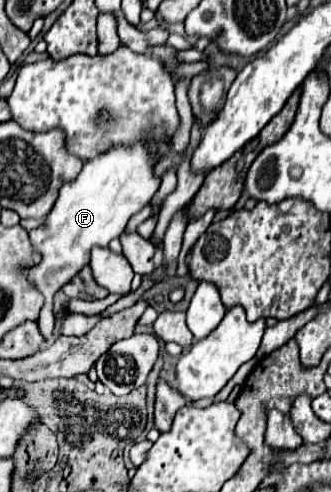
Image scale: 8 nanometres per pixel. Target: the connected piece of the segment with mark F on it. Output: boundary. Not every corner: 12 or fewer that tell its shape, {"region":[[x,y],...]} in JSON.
{"region":[[118,145],[66,183],[30,243],[26,279],[54,295],[160,187],[148,145]]}

